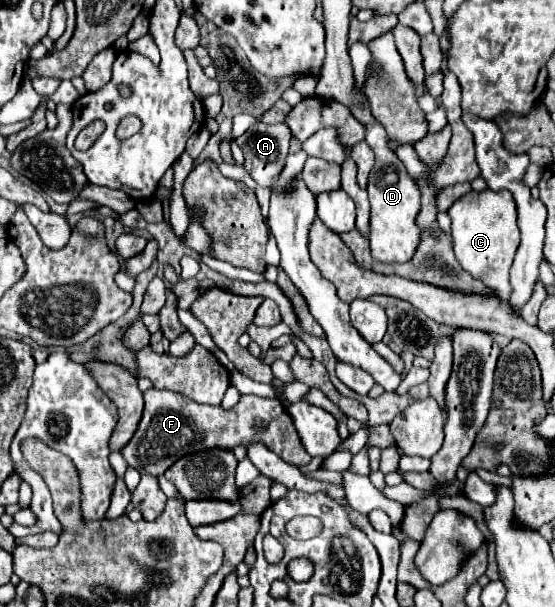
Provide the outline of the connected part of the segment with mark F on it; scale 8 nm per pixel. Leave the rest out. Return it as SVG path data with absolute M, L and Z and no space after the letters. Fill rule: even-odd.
M149 389L143 393L143 397L145 397L145 409L137 433L131 437L129 445L121 449L121 455L125 457L127 465L137 469L139 473L149 473L159 477L183 455L213 447L235 449L237 445L249 445L253 441L265 443L283 461L295 467L311 463L311 455L303 449L301 439L297 437L293 419L289 417L287 409L281 405L279 399L241 395L241 401L231 411L225 411L219 405L211 407L189 401L187 397L175 391Z

